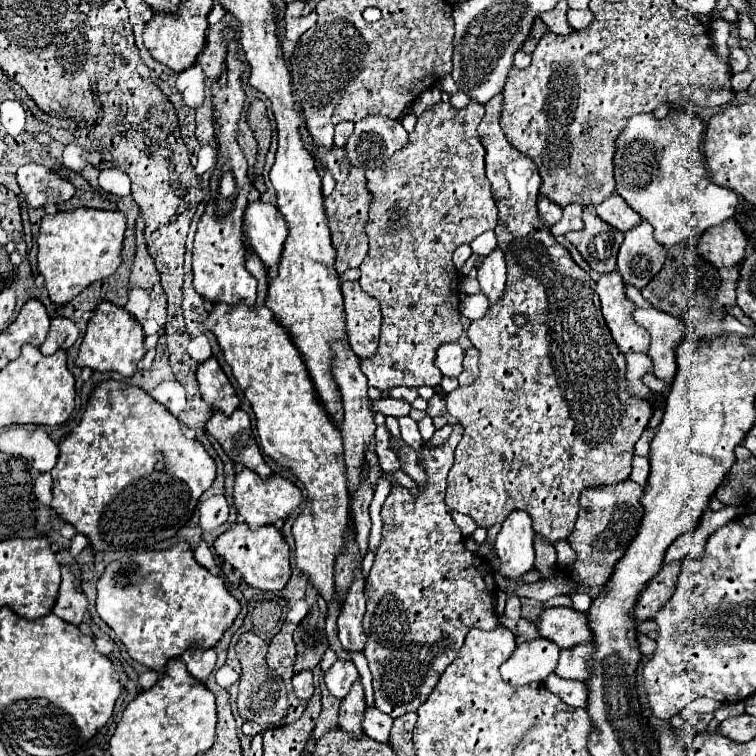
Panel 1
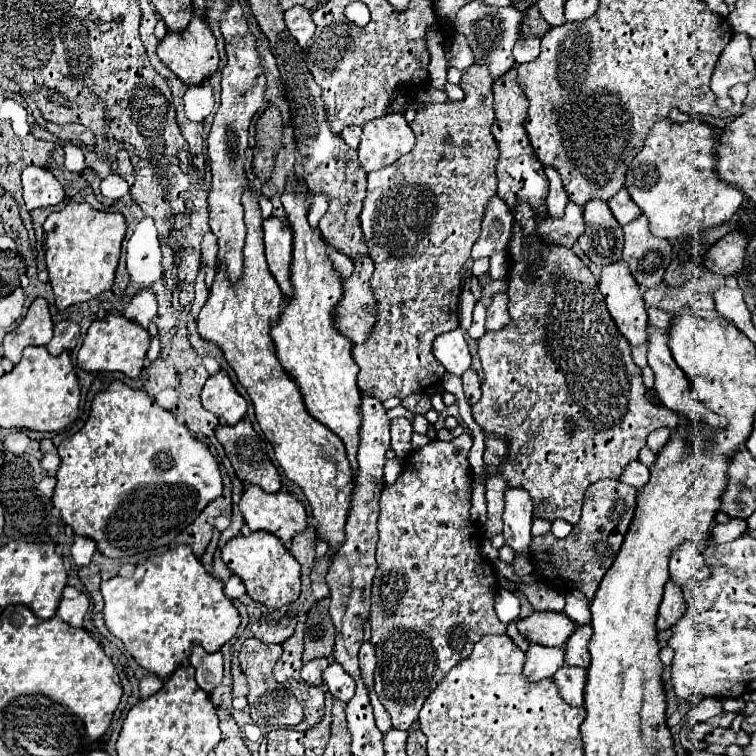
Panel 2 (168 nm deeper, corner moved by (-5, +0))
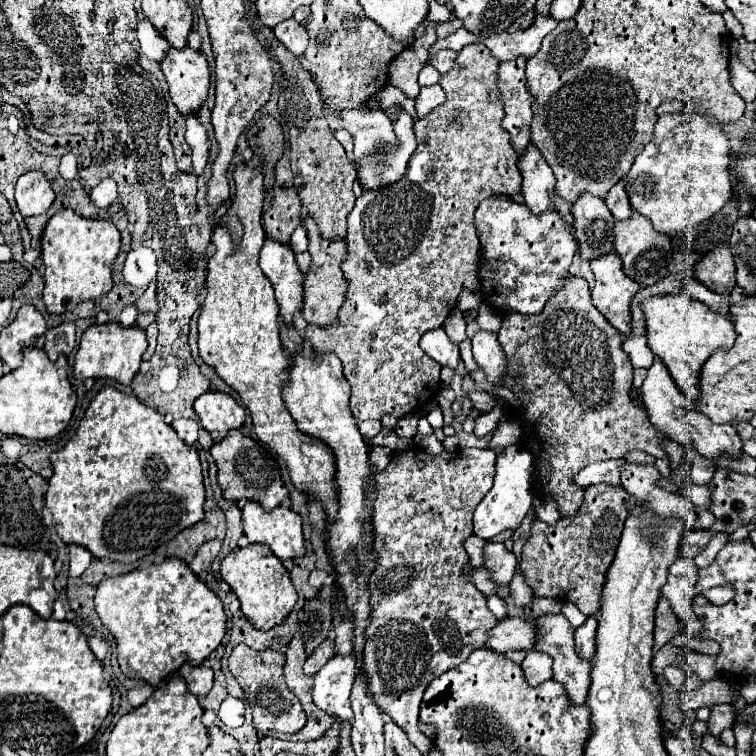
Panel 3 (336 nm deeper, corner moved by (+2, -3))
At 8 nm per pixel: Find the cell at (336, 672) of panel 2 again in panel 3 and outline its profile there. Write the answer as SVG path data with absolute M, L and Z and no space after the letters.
M333 655L315 675L313 703L331 717L341 721L353 719L349 693L357 675L356 657Z

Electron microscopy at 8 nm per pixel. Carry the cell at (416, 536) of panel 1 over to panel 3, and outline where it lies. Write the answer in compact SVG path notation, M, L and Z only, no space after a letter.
M411 447L397 451L389 467L375 477L377 499L373 505L373 527L379 567L369 583L373 613L367 627L363 673L369 681L373 701L407 733L421 755L427 755L433 745L417 727L419 705L427 683L463 663L471 651L483 647L489 627L497 623L495 615L487 609L485 595L475 589L463 571L469 561L463 541L473 535L473 511L493 485L495 457L495 451L477 447L455 453L445 451L441 455Z

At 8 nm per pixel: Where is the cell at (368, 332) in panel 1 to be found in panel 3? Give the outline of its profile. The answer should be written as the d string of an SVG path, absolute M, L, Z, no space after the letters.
M305 215L301 219L301 223L307 229L307 239L309 239L309 253L311 253L311 267L305 275L305 307L303 307L303 317L307 323L315 323L315 325L329 325L337 321L337 311L345 299L345 279L343 279L343 271L341 271L341 259L347 251L347 245L343 239L331 241L321 237L321 231L317 227L317 223Z

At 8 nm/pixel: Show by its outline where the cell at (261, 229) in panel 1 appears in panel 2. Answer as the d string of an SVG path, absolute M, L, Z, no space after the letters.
M274 216L266 218L262 226L264 226L264 246L266 246L266 260L270 272L274 274L282 294L288 296L290 292L288 264L292 260L292 230L288 222Z

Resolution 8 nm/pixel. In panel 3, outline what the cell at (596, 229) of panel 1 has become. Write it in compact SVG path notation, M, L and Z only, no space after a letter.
M591 193L579 195L573 203L575 217L575 239L579 241L579 255L585 261L597 255L607 255L613 251L613 215L601 197Z

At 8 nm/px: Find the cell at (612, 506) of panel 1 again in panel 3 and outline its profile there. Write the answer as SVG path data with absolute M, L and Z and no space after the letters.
M599 483L585 487L583 503L573 517L561 517L555 525L543 521L531 523L531 537L523 547L519 569L523 571L535 597L557 597L571 601L583 615L593 615L601 607L601 591L607 569L615 559L623 523L637 499L623 487Z

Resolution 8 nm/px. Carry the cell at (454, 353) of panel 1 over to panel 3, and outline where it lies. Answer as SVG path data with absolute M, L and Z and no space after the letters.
M437 327L437 329L431 329L427 331L423 337L421 337L421 349L433 357L439 365L443 367L451 367L455 369L461 355L459 355L459 347L447 337L445 329L443 327Z

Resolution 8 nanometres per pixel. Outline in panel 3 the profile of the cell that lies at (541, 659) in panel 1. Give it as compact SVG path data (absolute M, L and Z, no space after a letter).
M529 651L527 657L525 657L523 663L521 663L525 681L527 681L531 687L537 687L537 685L541 685L543 681L551 679L551 677L553 677L551 663L553 663L553 659L549 659L549 655L537 653L537 651Z

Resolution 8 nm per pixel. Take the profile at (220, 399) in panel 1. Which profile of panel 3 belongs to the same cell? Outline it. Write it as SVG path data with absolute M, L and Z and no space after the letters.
M207 391L195 401L201 427L211 433L213 441L221 441L231 429L239 429L245 421L245 409L227 393Z

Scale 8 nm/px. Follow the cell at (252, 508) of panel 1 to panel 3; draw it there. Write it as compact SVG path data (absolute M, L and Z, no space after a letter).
M247 501L243 507L243 529L249 543L263 543L271 547L275 557L281 561L305 555L301 515L287 507L277 507L267 513L257 503Z

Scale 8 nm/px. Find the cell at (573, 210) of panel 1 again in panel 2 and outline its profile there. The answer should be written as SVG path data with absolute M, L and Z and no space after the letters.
M574 202L566 206L566 214L558 220L546 218L542 222L536 222L534 218L526 218L526 206L516 206L516 220L524 228L524 234L538 232L548 244L562 244L572 248L572 244L578 240L578 236L584 232L584 220L582 220L582 208Z

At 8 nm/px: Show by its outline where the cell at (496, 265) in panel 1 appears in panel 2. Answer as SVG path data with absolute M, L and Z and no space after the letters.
M498 292L492 296L492 304L488 306L486 330L500 330L510 322L508 314L508 292Z

